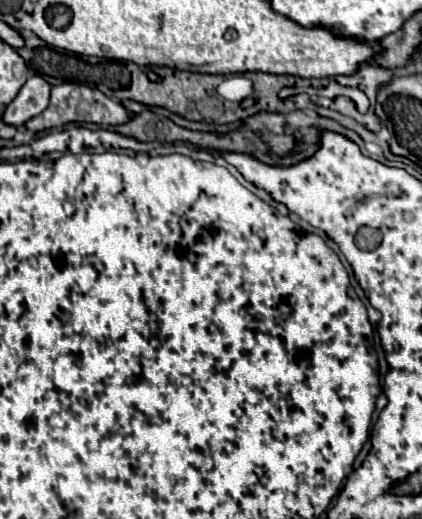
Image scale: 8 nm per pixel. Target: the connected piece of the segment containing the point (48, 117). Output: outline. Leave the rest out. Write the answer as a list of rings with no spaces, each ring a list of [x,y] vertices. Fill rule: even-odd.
[[[61,83],[57,87],[51,89],[51,103],[49,107],[39,113],[37,117],[27,121],[27,129],[37,133],[37,131],[45,131],[57,125],[65,125],[65,123],[97,123],[97,125],[121,125],[129,121],[129,113],[125,111],[125,107],[113,99],[109,99],[107,95],[103,95],[97,89],[91,89],[87,85],[79,85],[79,83]]]

